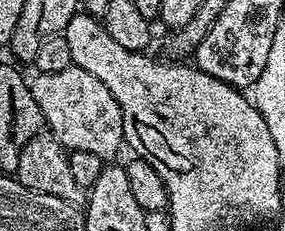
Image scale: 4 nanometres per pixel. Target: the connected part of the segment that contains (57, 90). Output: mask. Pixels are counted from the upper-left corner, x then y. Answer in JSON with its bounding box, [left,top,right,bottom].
[29,65,124,161]

